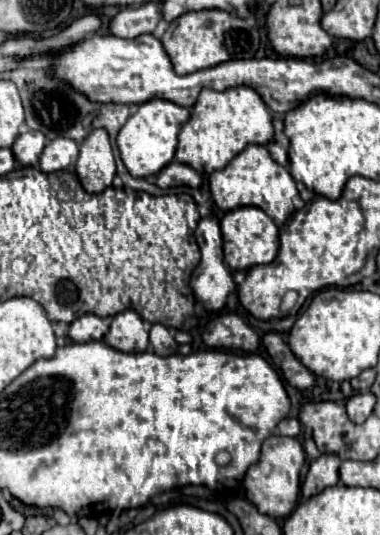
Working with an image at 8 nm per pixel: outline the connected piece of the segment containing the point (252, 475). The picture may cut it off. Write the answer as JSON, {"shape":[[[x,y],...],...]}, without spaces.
{"shape":[[[272,434],[262,444],[262,456],[260,462],[254,464],[244,478],[246,498],[256,504],[260,514],[266,514],[270,518],[286,518],[298,504],[300,494],[300,472],[306,464],[306,454],[300,444],[300,440],[290,436]]]}

